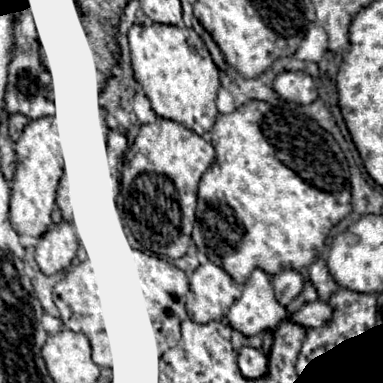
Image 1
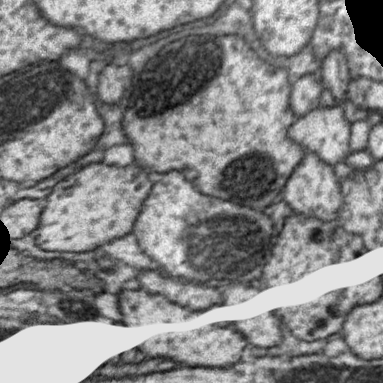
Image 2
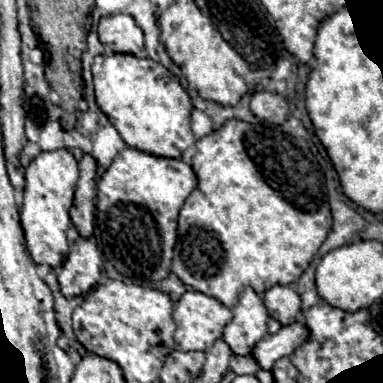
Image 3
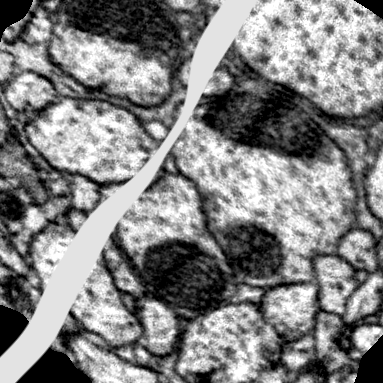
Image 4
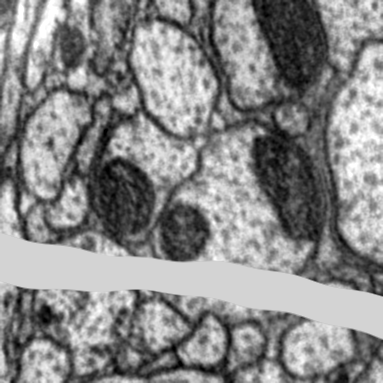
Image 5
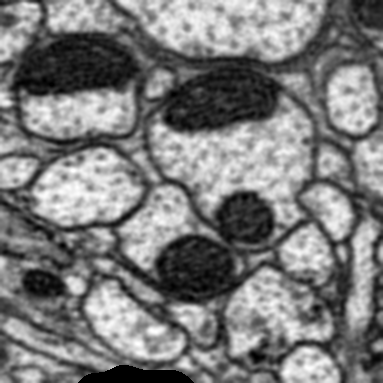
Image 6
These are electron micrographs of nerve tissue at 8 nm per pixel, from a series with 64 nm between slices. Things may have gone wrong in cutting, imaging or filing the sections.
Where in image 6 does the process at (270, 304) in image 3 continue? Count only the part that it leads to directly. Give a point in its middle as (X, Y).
(333, 163)

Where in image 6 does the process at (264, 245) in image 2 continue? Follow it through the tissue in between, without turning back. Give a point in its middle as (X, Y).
(166, 241)

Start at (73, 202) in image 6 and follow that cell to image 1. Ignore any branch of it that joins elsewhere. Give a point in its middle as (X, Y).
(174, 66)

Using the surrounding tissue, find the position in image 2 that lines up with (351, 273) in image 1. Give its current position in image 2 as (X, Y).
(298, 30)

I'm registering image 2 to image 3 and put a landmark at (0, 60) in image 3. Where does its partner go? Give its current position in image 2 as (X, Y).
(15, 325)

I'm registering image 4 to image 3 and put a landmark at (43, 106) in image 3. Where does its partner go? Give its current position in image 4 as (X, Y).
(10, 199)

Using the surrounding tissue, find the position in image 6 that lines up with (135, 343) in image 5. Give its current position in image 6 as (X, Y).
(320, 280)

